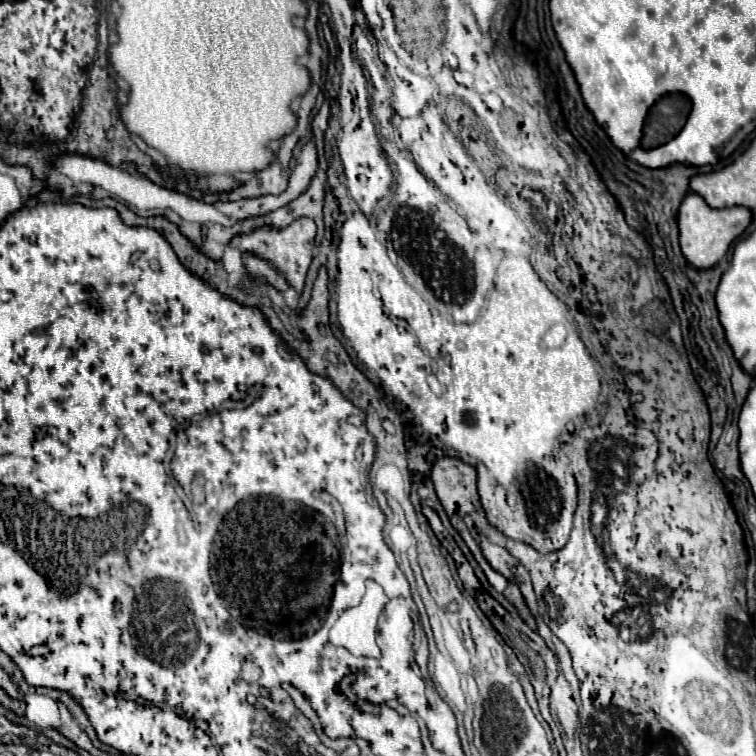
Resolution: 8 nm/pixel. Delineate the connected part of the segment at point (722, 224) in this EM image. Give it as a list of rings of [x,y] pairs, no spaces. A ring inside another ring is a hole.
[[[689,192],[685,196],[685,200],[681,202],[681,208],[679,208],[679,214],[677,214],[679,246],[681,246],[685,260],[691,266],[695,266],[697,270],[713,268],[727,254],[731,242],[745,232],[749,222],[751,222],[751,212],[747,208],[733,206],[733,208],[715,210],[715,208],[709,208],[699,194]]]

